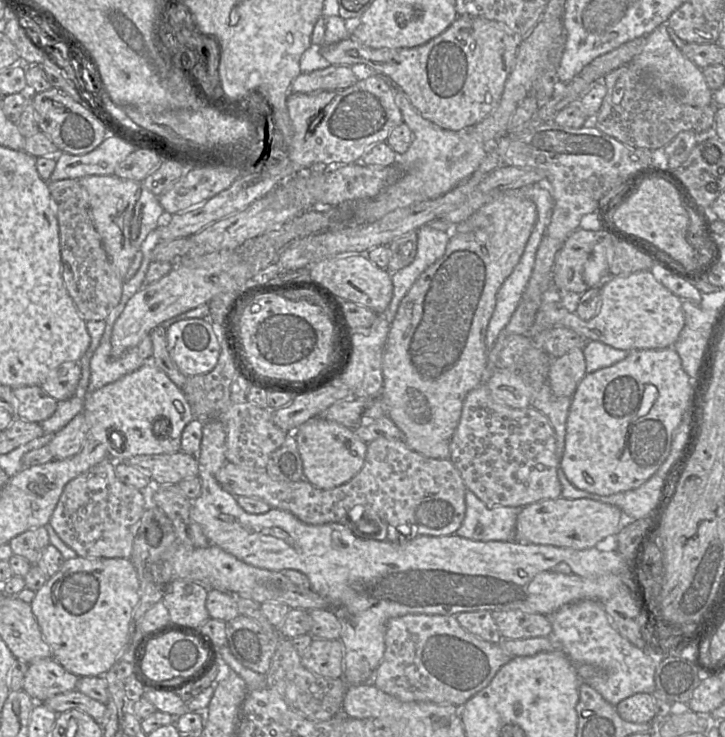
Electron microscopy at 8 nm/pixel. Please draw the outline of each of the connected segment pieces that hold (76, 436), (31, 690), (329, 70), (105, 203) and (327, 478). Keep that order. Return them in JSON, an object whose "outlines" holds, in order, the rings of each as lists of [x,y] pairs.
{"outlines":[[[[83,412],[78,413],[64,428],[54,434],[48,447],[54,460],[64,460],[80,452],[88,433]]],[[[53,657],[35,659],[28,664],[23,690],[36,702],[76,689],[80,677],[67,671]]],[[[329,65],[327,68],[310,73],[301,73],[290,86],[290,92],[316,93],[321,91],[341,91],[358,81],[348,65]]],[[[91,175],[76,180],[89,193],[95,227],[115,271],[124,280],[135,254],[158,226],[158,219],[164,212],[159,199],[142,182],[116,175]]],[[[313,417],[295,430],[297,448],[302,460],[303,475],[311,485],[329,490],[351,480],[363,467],[367,443],[337,422]]]]}

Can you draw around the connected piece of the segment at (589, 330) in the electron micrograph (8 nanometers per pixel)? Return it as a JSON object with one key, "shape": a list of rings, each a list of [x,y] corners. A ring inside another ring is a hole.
{"shape":[[[650,270],[608,277],[600,285],[598,313],[589,320],[573,313],[572,322],[581,330],[581,336],[626,351],[673,347],[685,325],[682,300],[657,281]]]}

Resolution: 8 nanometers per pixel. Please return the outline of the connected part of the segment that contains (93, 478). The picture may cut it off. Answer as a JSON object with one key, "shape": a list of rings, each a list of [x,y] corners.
{"shape":[[[105,459],[65,485],[49,524],[60,539],[80,557],[130,559],[144,510],[142,492],[121,482],[115,474],[115,462]]]}

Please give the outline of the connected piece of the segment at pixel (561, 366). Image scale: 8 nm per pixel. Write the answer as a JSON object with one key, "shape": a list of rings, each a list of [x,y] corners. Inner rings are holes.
{"shape":[[[581,348],[552,359],[548,383],[557,397],[572,397],[578,384],[586,375],[586,364]]]}

